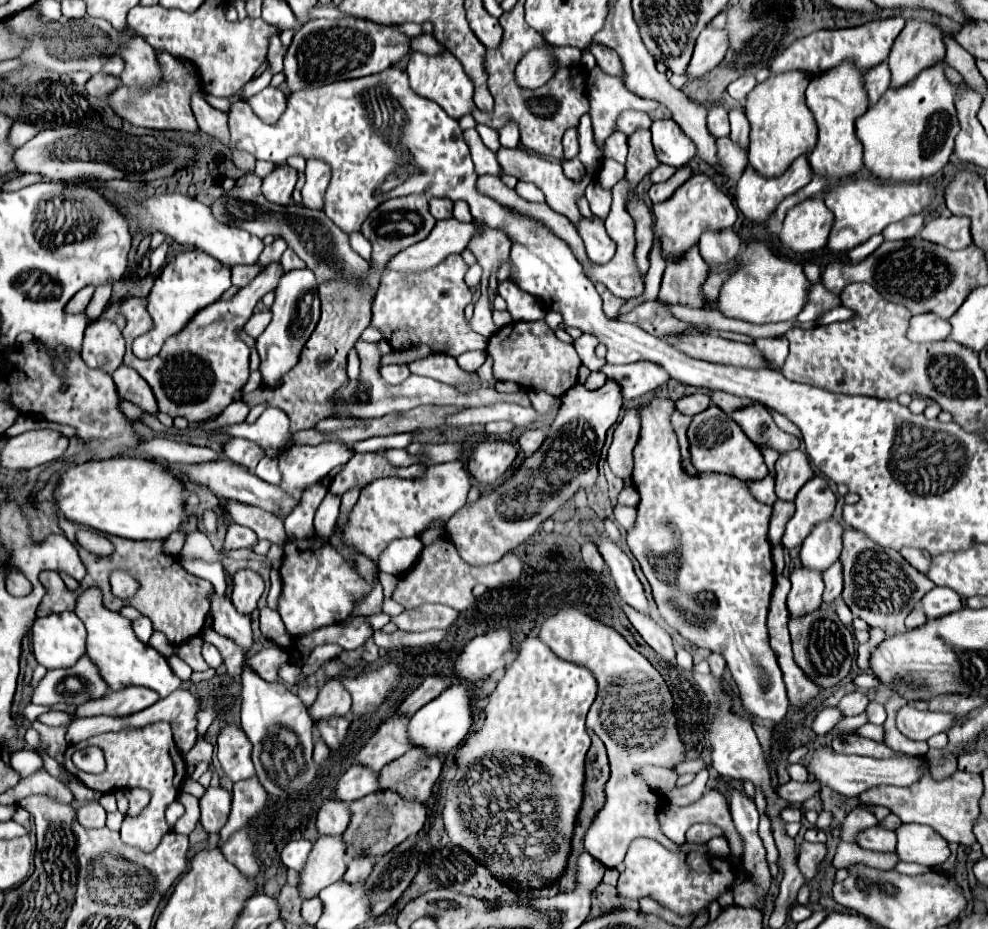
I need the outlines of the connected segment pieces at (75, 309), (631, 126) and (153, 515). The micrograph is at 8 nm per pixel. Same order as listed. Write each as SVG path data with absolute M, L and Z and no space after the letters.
M84 287L82 291L78 291L66 305L66 311L68 313L80 313L86 309L86 305L90 303L92 299L92 293L94 293L94 287Z
M624 111L616 121L616 129L624 131L626 135L632 135L636 129L650 127L650 125L652 125L650 117L646 113L642 113L642 111Z
M116 457L70 467L54 489L56 513L72 523L126 539L166 539L186 521L182 483L158 463Z

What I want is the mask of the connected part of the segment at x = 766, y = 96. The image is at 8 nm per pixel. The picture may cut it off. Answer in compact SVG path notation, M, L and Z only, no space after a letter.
M788 71L782 75L770 75L764 83L758 83L754 87L754 91L750 91L748 101L746 101L746 117L750 121L750 149L748 149L748 157L750 157L750 165L754 169L760 171L760 175L764 177L778 177L782 175L788 165L802 153L808 153L814 149L816 145L816 121L814 115L810 113L808 105L806 105L806 87L810 85L810 75L802 75L800 71Z

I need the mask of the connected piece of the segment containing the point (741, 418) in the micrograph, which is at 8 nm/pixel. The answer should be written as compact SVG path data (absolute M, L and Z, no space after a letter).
M752 405L742 411L736 411L732 417L756 445L768 443L778 453L798 449L798 445L800 445L794 435L790 435L790 433L782 431L778 425L774 425L772 415L762 405Z

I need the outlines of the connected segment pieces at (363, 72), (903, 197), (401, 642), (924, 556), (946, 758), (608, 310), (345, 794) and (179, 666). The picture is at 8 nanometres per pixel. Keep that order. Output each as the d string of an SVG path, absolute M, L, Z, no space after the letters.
M312 19L294 35L284 55L286 85L288 91L294 93L342 79L374 75L398 63L408 51L408 37L396 27L370 23L366 19Z
M848 177L836 189L830 189L824 197L826 207L834 213L834 225L828 237L828 247L832 251L848 251L860 243L864 243L870 235L882 233L890 223L902 221L908 215L924 213L936 197L936 189L928 183L896 183L884 185L876 179Z
M442 629L424 632L396 630L390 634L378 630L373 634L376 645L384 647L384 649L390 649L390 647L426 647L426 645L440 643L444 637L446 637L446 631L442 631Z
M902 547L900 553L904 555L904 559L906 559L912 567L916 567L916 569L922 571L922 573L926 573L926 569L928 569L928 565L930 565L930 553L928 553L928 551L918 551L918 549L912 549L912 547Z
M930 748L926 757L934 779L944 779L946 775L950 777L957 770L957 759L947 749Z
M596 285L596 291L598 291L598 295L602 297L602 301L604 301L604 313L606 313L606 317L608 319L614 319L616 315L618 315L618 311L620 311L620 307L626 303L624 299L618 299L618 297L614 297L604 285Z
M352 765L336 785L336 797L342 801L354 801L378 791L378 773L370 771L370 767Z
M176 655L170 657L170 667L172 667L172 671L174 671L182 681L188 681L190 675L192 675L192 669L190 669L180 657L176 657Z

